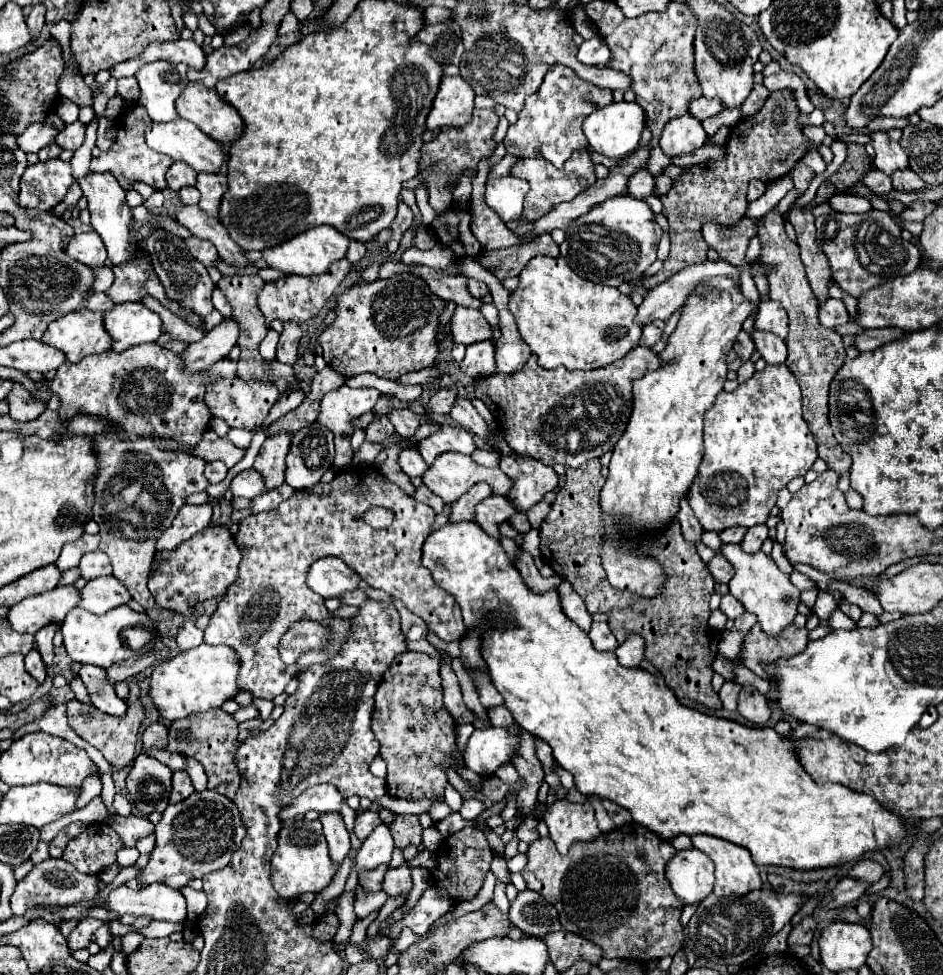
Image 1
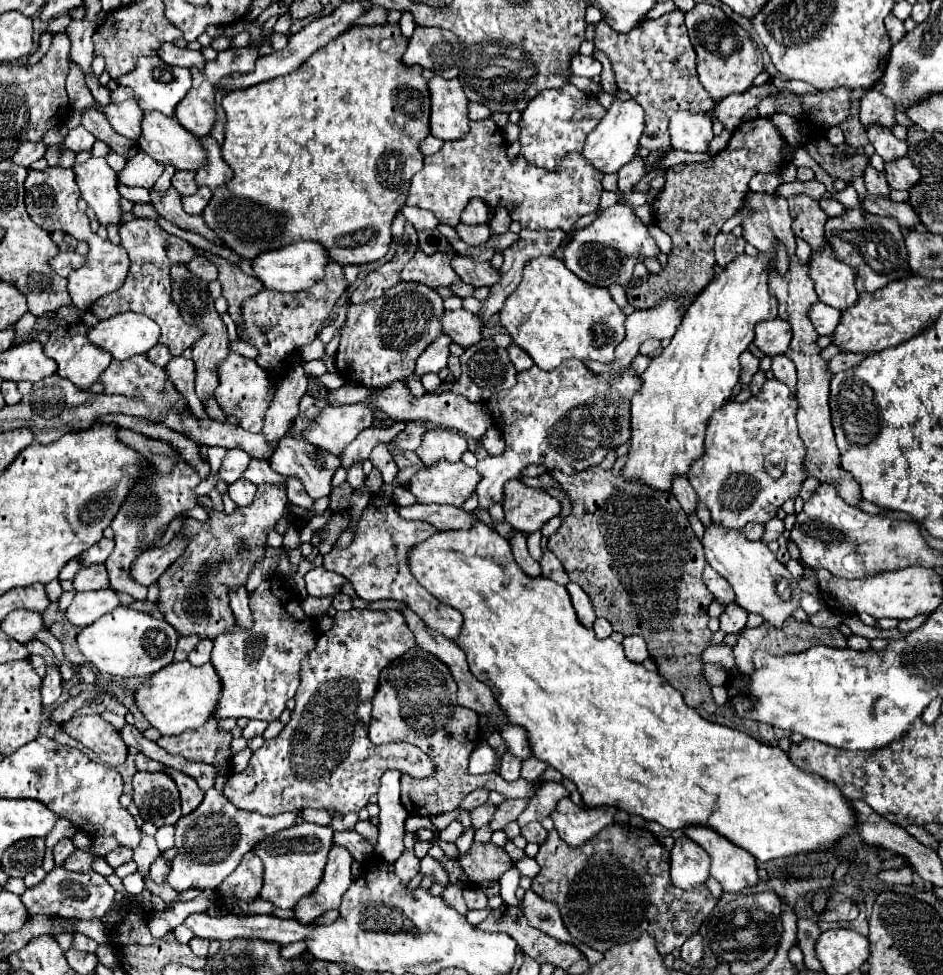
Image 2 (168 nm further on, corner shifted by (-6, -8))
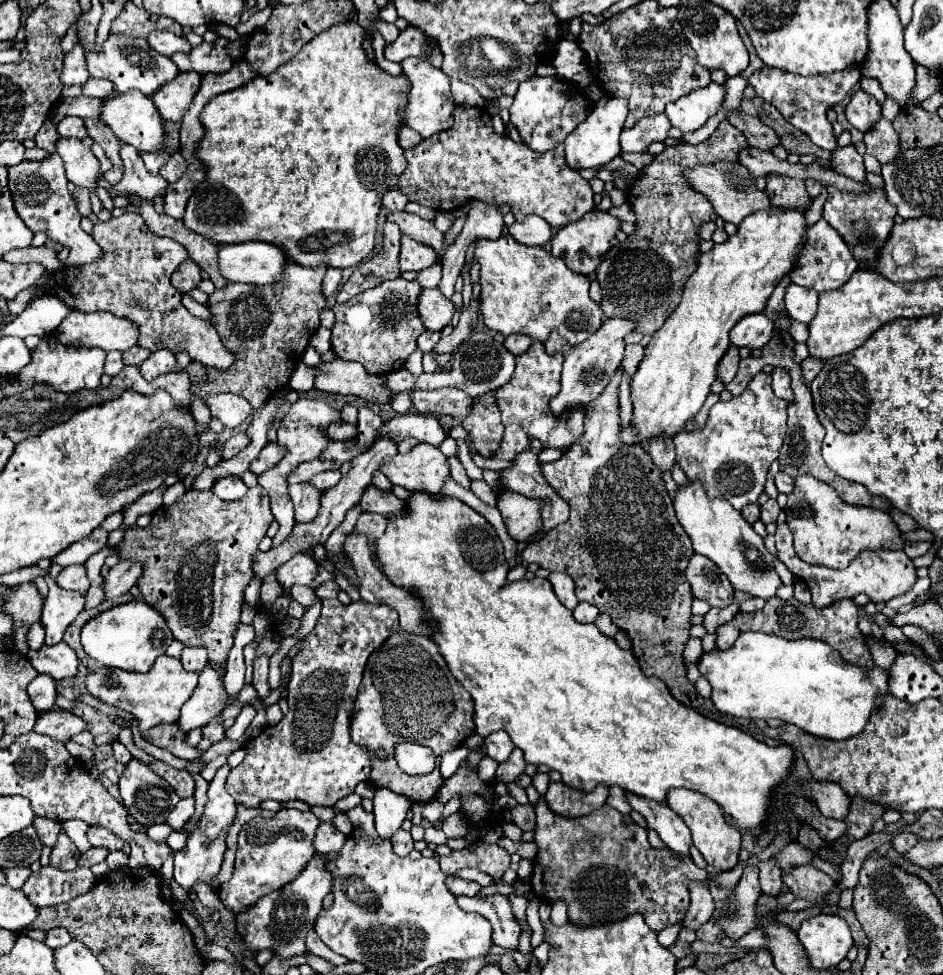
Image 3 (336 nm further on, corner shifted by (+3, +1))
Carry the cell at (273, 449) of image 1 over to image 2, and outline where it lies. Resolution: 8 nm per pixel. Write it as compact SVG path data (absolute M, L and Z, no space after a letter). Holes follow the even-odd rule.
M264 483L258 487L250 507L238 507L232 515L212 513L208 523L186 519L182 535L190 539L182 557L158 579L160 599L158 609L164 619L182 635L198 633L206 639L224 633L234 625L232 611L228 607L228 587L244 585L252 565L264 557L266 531L286 513L288 497L286 487L276 483ZM246 545L246 549L244 549Z

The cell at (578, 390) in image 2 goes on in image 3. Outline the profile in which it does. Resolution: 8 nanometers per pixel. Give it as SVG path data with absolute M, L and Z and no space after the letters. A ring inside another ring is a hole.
M533 342L531 348L517 358L517 368L511 380L495 390L497 406L501 410L501 418L505 424L505 434L499 452L495 454L497 460L515 460L517 454L529 448L529 436L541 440L545 448L561 448L567 450L581 434L583 434L583 416L585 410L573 410L565 418L555 420L547 414L549 400L559 392L559 376L561 376L561 358L563 356L547 356L543 344Z

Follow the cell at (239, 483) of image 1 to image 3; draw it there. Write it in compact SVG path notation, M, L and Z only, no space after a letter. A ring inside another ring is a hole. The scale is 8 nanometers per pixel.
M227 476L227 478L219 480L219 484L215 484L213 492L225 502L235 502L247 494L247 486L243 484L243 480L239 476Z

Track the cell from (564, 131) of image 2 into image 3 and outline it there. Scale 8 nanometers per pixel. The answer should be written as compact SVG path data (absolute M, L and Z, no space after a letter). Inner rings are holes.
M531 76L523 84L519 84L519 90L515 92L515 100L509 108L511 122L519 130L523 142L529 148L535 148L537 152L547 152L557 142L563 142L569 132L579 126L591 110L591 100L585 96L585 92L567 80L559 80L555 76L541 78Z

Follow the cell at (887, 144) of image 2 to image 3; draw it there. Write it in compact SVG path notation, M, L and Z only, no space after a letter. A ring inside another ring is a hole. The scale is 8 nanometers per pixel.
M857 90L851 96L851 100L845 108L845 114L847 114L847 120L851 126L855 126L861 132L867 132L881 118L881 106L871 94Z

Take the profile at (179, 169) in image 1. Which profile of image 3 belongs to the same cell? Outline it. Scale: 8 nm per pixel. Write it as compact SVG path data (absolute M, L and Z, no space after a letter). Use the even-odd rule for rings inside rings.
M175 150L175 154L171 156L171 160L167 160L167 164L159 170L159 174L161 174L169 184L173 184L173 182L177 182L177 180L185 174L185 170L187 170L185 158L181 156L179 150Z

